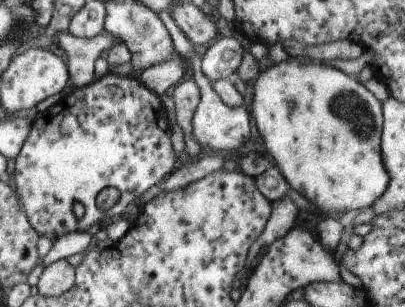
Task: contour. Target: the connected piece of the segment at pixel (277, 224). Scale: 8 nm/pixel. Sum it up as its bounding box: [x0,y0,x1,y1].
[245,195,299,267]

